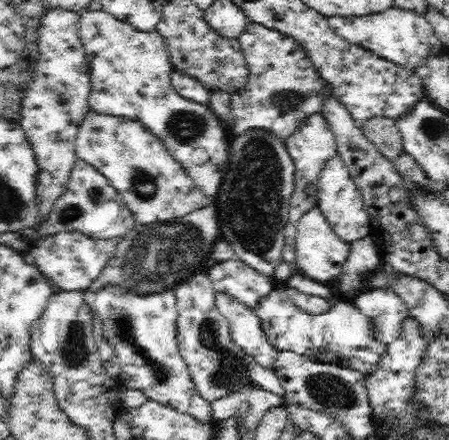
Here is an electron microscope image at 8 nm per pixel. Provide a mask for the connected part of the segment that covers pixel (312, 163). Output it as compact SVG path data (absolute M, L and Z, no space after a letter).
M318 112L302 120L288 139L284 140L286 149L292 158L295 169L295 191L290 201L290 213L286 223L284 236L286 245L294 245L297 237L297 226L303 213L317 203L317 181L322 167L336 151L335 135L324 116Z

